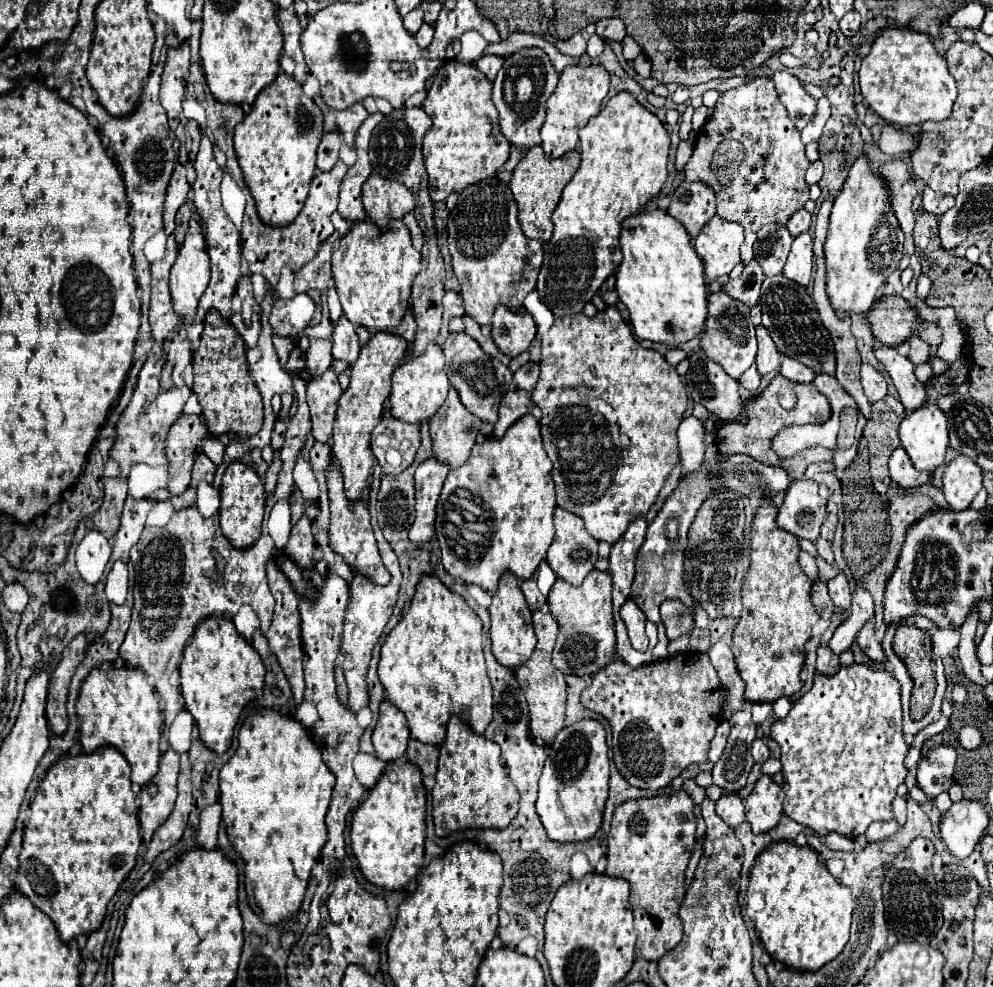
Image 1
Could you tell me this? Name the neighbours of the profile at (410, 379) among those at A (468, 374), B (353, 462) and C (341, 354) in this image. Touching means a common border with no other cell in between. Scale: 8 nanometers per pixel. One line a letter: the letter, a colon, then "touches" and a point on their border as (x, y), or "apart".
A: touches (445, 366)
B: touches (391, 379)
C: apart

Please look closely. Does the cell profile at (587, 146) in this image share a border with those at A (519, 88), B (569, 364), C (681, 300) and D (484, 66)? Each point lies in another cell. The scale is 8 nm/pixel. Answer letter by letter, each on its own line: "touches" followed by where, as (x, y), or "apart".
A: apart
B: touches (569, 315)
C: touches (619, 236)
D: apart

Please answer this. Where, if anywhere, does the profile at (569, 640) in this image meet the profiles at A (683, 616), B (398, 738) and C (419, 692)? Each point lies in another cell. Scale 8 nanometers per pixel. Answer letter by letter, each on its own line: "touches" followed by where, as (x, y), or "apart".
A: apart
B: apart
C: apart

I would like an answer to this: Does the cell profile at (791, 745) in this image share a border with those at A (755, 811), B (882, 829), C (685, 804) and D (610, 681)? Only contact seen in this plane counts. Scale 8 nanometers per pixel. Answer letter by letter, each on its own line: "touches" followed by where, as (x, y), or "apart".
A: touches (782, 799)
B: touches (877, 821)
C: apart
D: apart

